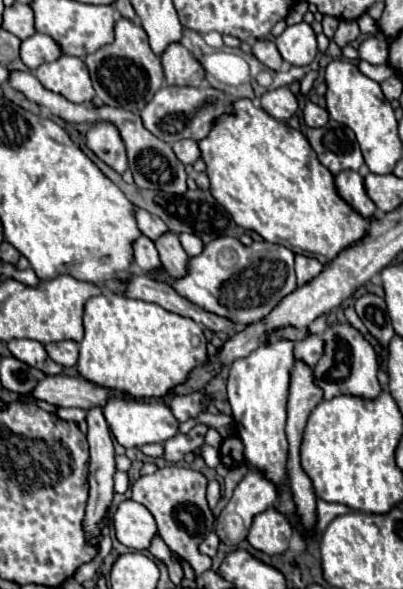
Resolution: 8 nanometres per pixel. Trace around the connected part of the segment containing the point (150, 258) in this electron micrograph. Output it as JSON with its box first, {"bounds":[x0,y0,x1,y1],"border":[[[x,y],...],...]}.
{"bounds":[134,236,162,274],"border":[[[140,236],[140,238],[134,242],[134,260],[136,260],[136,266],[138,266],[144,274],[154,274],[156,270],[162,268],[160,258],[158,258],[158,252],[156,252],[156,246],[154,246],[154,242],[148,240],[146,236]]]}

